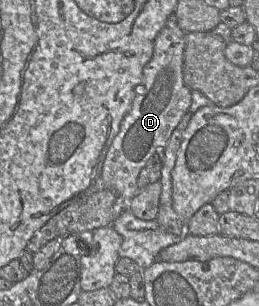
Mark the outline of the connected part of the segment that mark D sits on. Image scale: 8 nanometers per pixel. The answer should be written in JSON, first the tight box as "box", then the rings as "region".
{"box":[101,16,192,201],"region":[[[170,16],[154,40],[153,55],[143,69],[143,82],[135,87],[136,95],[129,111],[120,123],[118,134],[113,139],[103,162],[101,178],[104,189],[118,192],[126,201],[130,201],[139,191],[137,179],[142,168],[158,151],[166,147],[172,132],[184,114],[189,111],[192,100],[191,90],[183,80],[185,51],[185,32],[178,26],[174,16]]]}

